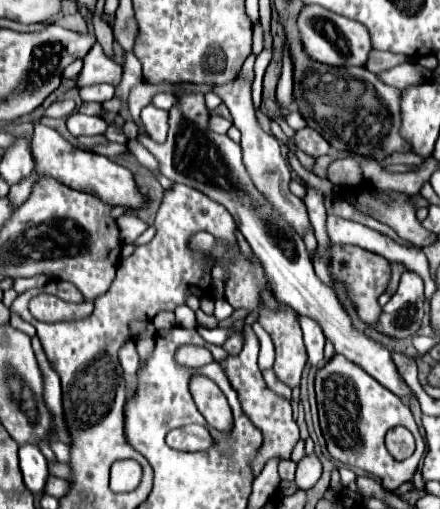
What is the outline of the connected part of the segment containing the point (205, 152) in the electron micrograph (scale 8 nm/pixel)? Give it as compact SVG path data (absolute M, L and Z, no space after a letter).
M181 94L177 96L179 104L169 112L169 136L163 144L153 142L151 138L137 138L141 146L145 146L159 162L159 170L163 176L173 180L175 184L191 186L217 204L225 206L227 212L233 216L239 232L247 238L251 250L261 258L275 298L287 306L291 306L301 316L315 320L325 338L333 344L335 354L349 358L349 362L363 368L369 376L373 376L379 384L389 388L393 394L401 396L403 402L409 402L411 390L401 380L395 362L391 360L389 352L369 340L365 334L351 326L349 316L345 314L343 306L339 304L331 286L323 284L317 274L313 272L313 262L305 250L303 238L297 234L293 226L289 226L279 212L269 204L265 194L261 194L241 158L241 146L233 142L229 136L213 134L207 126L209 112L205 108L203 94Z

